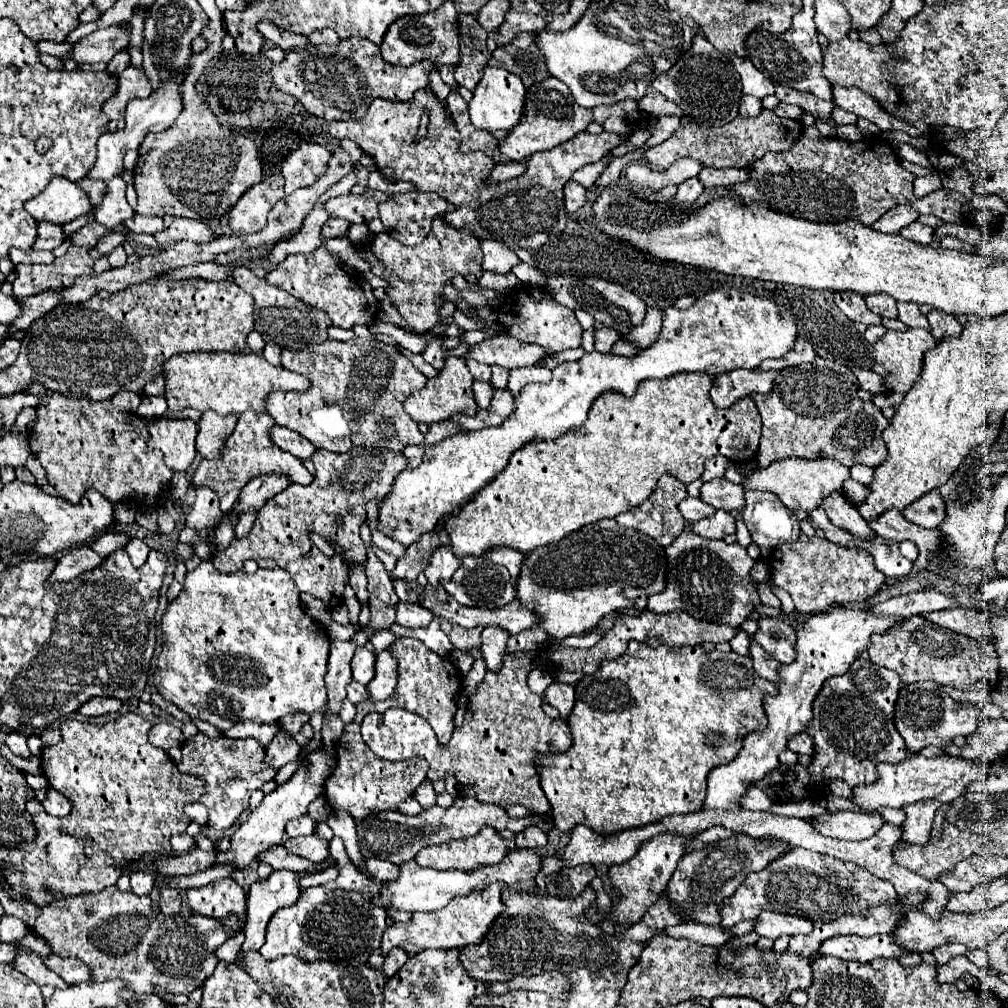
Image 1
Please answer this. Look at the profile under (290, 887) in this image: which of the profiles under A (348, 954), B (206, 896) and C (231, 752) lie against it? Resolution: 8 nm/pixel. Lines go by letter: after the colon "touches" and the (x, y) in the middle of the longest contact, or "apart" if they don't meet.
A: touches (273, 915)
B: touches (246, 911)
C: apart

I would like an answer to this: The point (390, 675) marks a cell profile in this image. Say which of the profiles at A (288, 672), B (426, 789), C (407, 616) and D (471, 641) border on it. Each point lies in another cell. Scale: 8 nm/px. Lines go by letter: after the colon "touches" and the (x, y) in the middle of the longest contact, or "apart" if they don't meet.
A: apart
B: apart
C: apart
D: apart

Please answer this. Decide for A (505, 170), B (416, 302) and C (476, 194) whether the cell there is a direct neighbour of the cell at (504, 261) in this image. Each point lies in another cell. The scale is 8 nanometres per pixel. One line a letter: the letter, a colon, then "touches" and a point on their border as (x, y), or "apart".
A: apart
B: touches (482, 255)
C: touches (499, 241)

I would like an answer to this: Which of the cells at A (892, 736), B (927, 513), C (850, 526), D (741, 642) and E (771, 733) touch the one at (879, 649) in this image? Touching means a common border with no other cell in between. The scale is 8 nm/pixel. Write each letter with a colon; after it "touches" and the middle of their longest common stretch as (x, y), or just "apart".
A: touches (889, 669)
B: apart
C: apart
D: apart
E: touches (880, 632)

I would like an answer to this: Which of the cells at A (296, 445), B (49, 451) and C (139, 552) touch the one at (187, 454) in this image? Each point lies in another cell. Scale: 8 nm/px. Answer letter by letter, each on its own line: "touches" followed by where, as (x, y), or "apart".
A: apart
B: touches (157, 450)
C: apart

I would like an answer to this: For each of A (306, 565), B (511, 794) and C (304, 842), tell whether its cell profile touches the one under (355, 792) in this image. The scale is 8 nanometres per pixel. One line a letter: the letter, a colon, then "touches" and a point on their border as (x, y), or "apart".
A: apart
B: touches (390, 759)
C: apart

